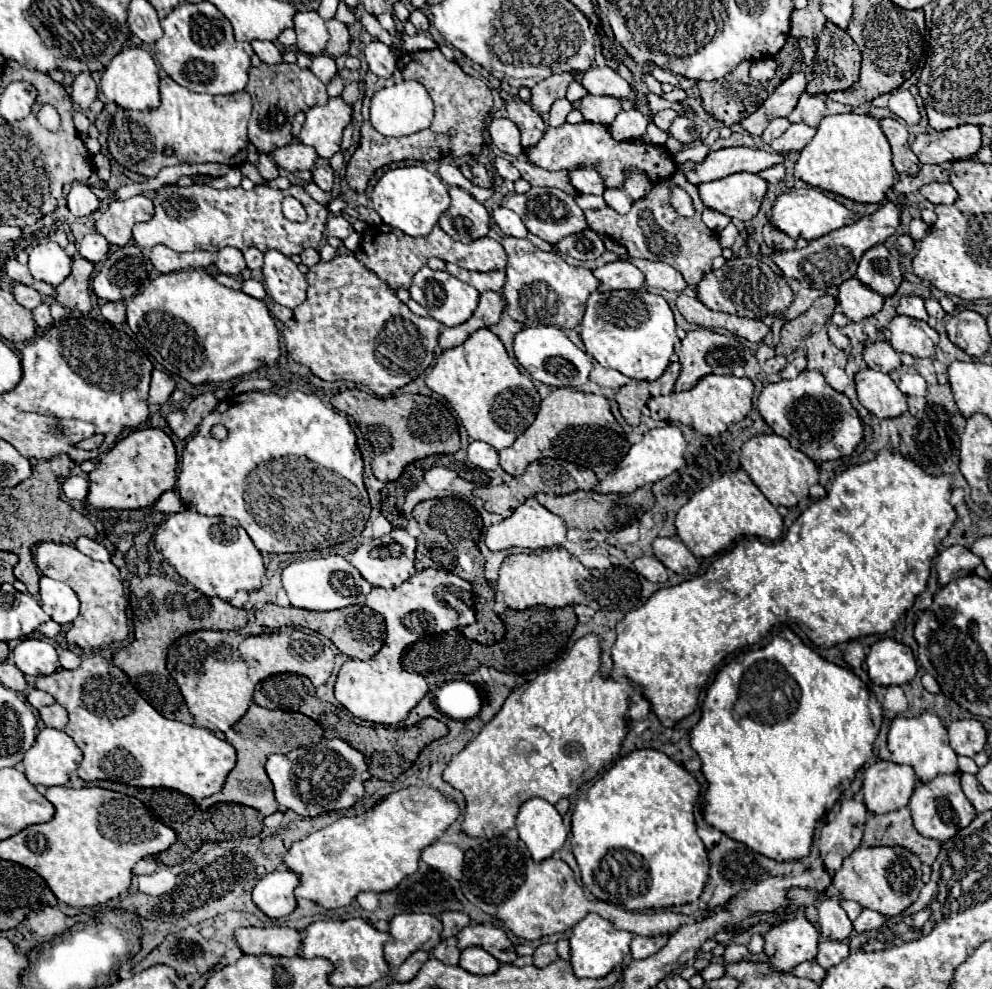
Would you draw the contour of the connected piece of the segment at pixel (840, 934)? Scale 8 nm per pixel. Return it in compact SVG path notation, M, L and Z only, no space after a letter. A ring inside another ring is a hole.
M840 894L826 896L818 904L818 926L830 940L846 940L852 932L852 922L840 906Z

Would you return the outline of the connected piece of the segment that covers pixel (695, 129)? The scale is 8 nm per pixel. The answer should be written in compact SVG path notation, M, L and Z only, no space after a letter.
M678 116L672 126L670 126L670 132L676 140L688 144L688 142L694 142L700 138L700 126L690 118L690 116Z

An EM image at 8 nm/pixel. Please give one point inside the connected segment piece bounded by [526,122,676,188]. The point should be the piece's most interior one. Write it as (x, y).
(564, 148)

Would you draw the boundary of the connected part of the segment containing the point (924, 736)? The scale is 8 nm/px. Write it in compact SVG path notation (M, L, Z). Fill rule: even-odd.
M924 712L914 718L894 718L888 732L888 750L892 752L892 762L912 766L916 776L924 782L936 778L938 774L950 774L958 770L958 756L948 744L948 730L942 718L932 712Z

